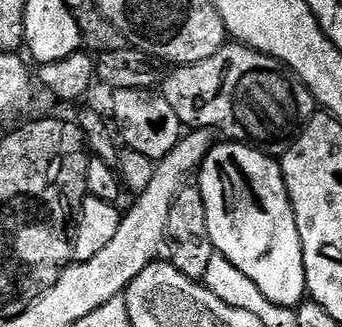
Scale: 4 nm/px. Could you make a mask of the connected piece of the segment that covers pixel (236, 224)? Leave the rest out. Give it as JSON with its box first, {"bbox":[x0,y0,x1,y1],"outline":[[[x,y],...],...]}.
{"bbox":[196,143,307,309],"outline":[[[249,143],[215,144],[202,163],[196,184],[204,199],[204,211],[208,215],[208,235],[212,235],[215,250],[227,257],[237,269],[244,271],[272,303],[294,309],[303,304],[307,296],[304,255],[300,243],[300,231],[296,227],[294,208],[284,183],[282,166],[269,157],[269,152]]]}

